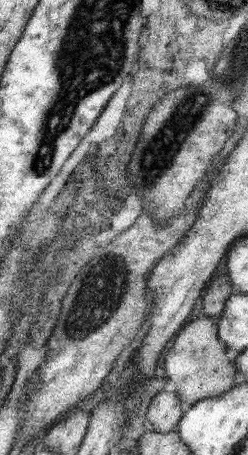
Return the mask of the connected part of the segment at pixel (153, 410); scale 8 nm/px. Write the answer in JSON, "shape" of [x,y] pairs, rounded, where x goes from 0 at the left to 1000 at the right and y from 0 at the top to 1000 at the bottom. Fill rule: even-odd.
{"shape":[[[653,859],[613,877],[597,899],[601,934],[649,954],[710,945],[742,916],[750,899],[754,895],[734,886],[718,862]]]}

